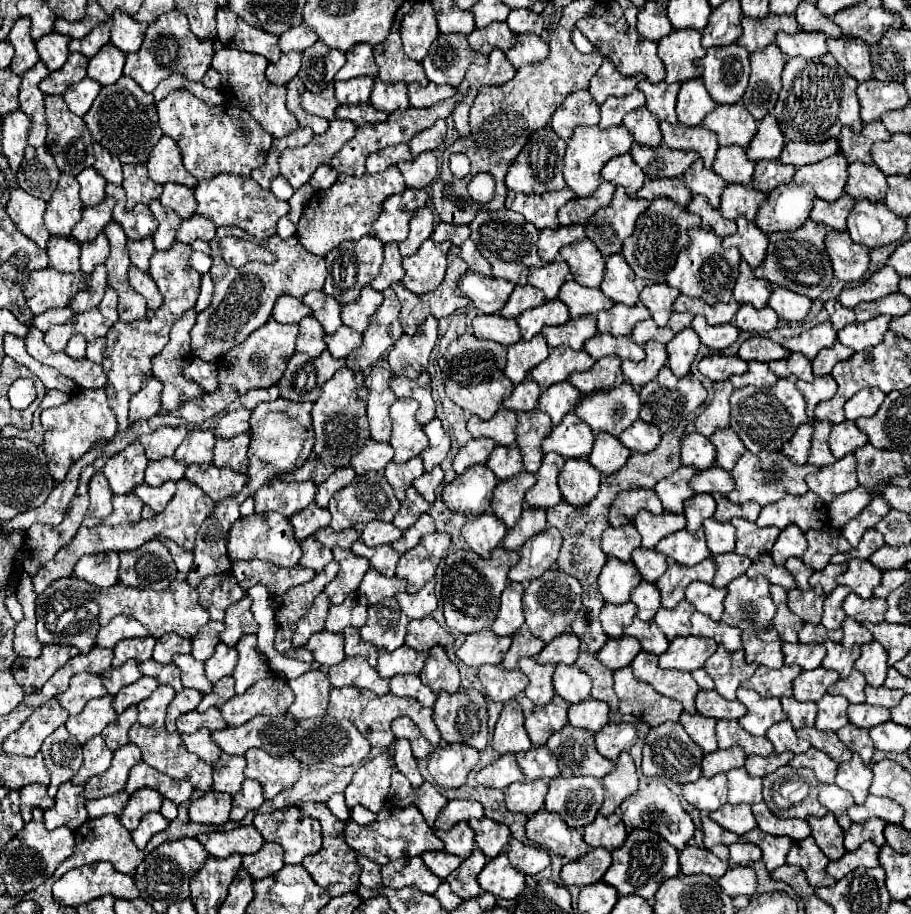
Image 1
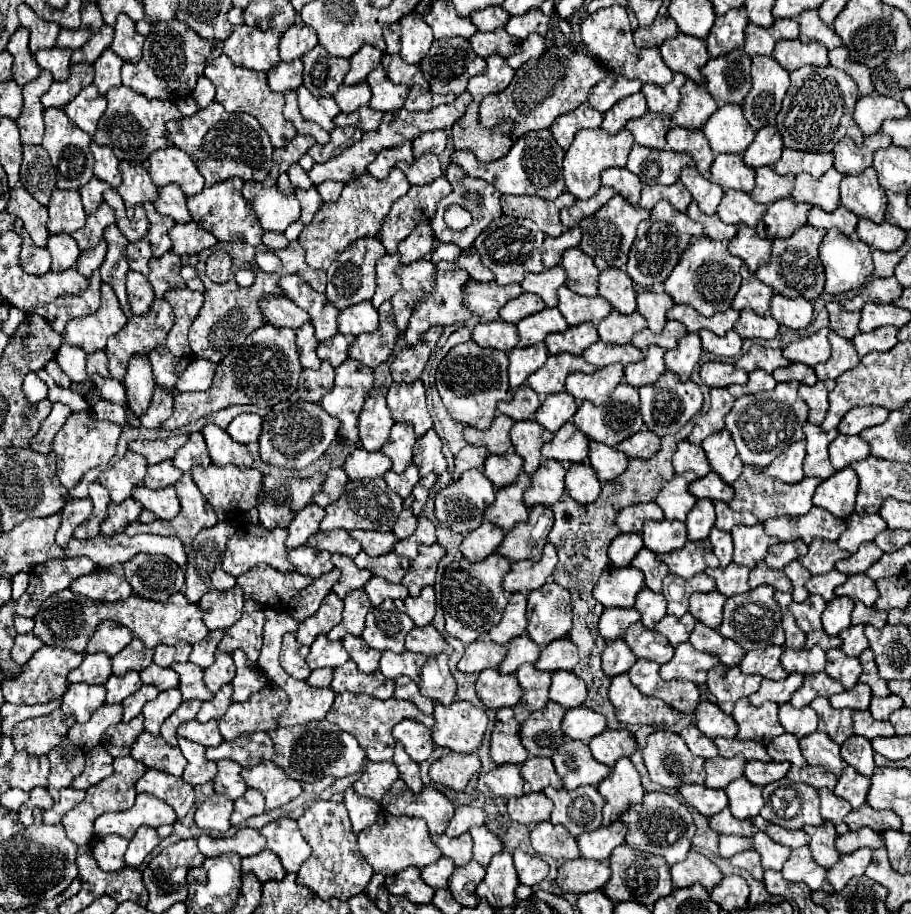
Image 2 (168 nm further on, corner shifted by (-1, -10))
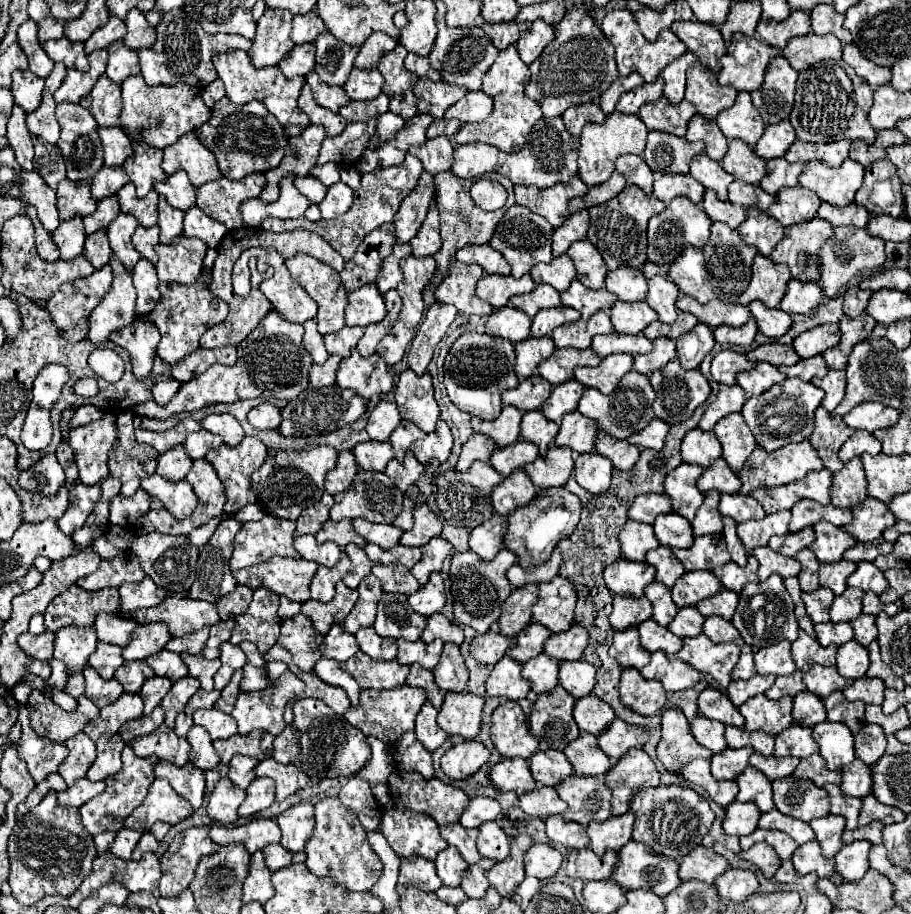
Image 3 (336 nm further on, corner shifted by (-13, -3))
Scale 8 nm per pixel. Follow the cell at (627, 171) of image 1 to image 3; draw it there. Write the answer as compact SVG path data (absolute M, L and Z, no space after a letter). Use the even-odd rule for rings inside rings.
M622 155L616 159L616 171L626 177L630 185L638 185L646 195L652 193L654 175L640 155Z

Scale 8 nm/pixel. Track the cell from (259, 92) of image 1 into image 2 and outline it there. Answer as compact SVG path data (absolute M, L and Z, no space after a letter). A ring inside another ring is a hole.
M220 54L214 62L210 62L206 66L204 74L216 86L216 102L220 102L228 112L248 112L248 114L252 114L260 122L260 126L266 130L266 134L270 136L270 142L272 142L274 148L286 146L296 136L294 126L290 122L286 122L286 118L282 116L284 94L272 92L268 88L266 72L246 70L244 66L234 66L234 62L230 62L230 58L226 58L226 54Z

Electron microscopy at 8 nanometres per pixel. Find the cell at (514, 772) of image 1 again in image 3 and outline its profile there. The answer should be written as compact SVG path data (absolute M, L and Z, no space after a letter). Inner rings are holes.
M502 759L490 769L490 781L500 791L516 791L518 795L536 787L530 773L528 761L524 759Z

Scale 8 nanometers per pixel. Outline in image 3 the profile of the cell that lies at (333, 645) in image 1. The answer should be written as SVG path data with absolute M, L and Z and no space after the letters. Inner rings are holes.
M334 625L330 627L330 631L324 635L324 641L320 645L320 651L324 657L328 659L334 659L334 661L348 661L352 655L358 653L358 643L356 643L356 637L346 633L342 625Z

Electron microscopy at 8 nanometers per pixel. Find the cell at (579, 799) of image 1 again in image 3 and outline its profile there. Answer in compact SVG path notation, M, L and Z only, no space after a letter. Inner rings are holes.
M572 775L572 777L564 779L556 787L556 791L568 803L568 809L562 815L566 821L574 821L574 823L580 823L580 825L586 827L592 821L606 821L612 815L610 813L610 799L612 799L612 795L610 795L606 785L598 777L578 777L578 775Z

